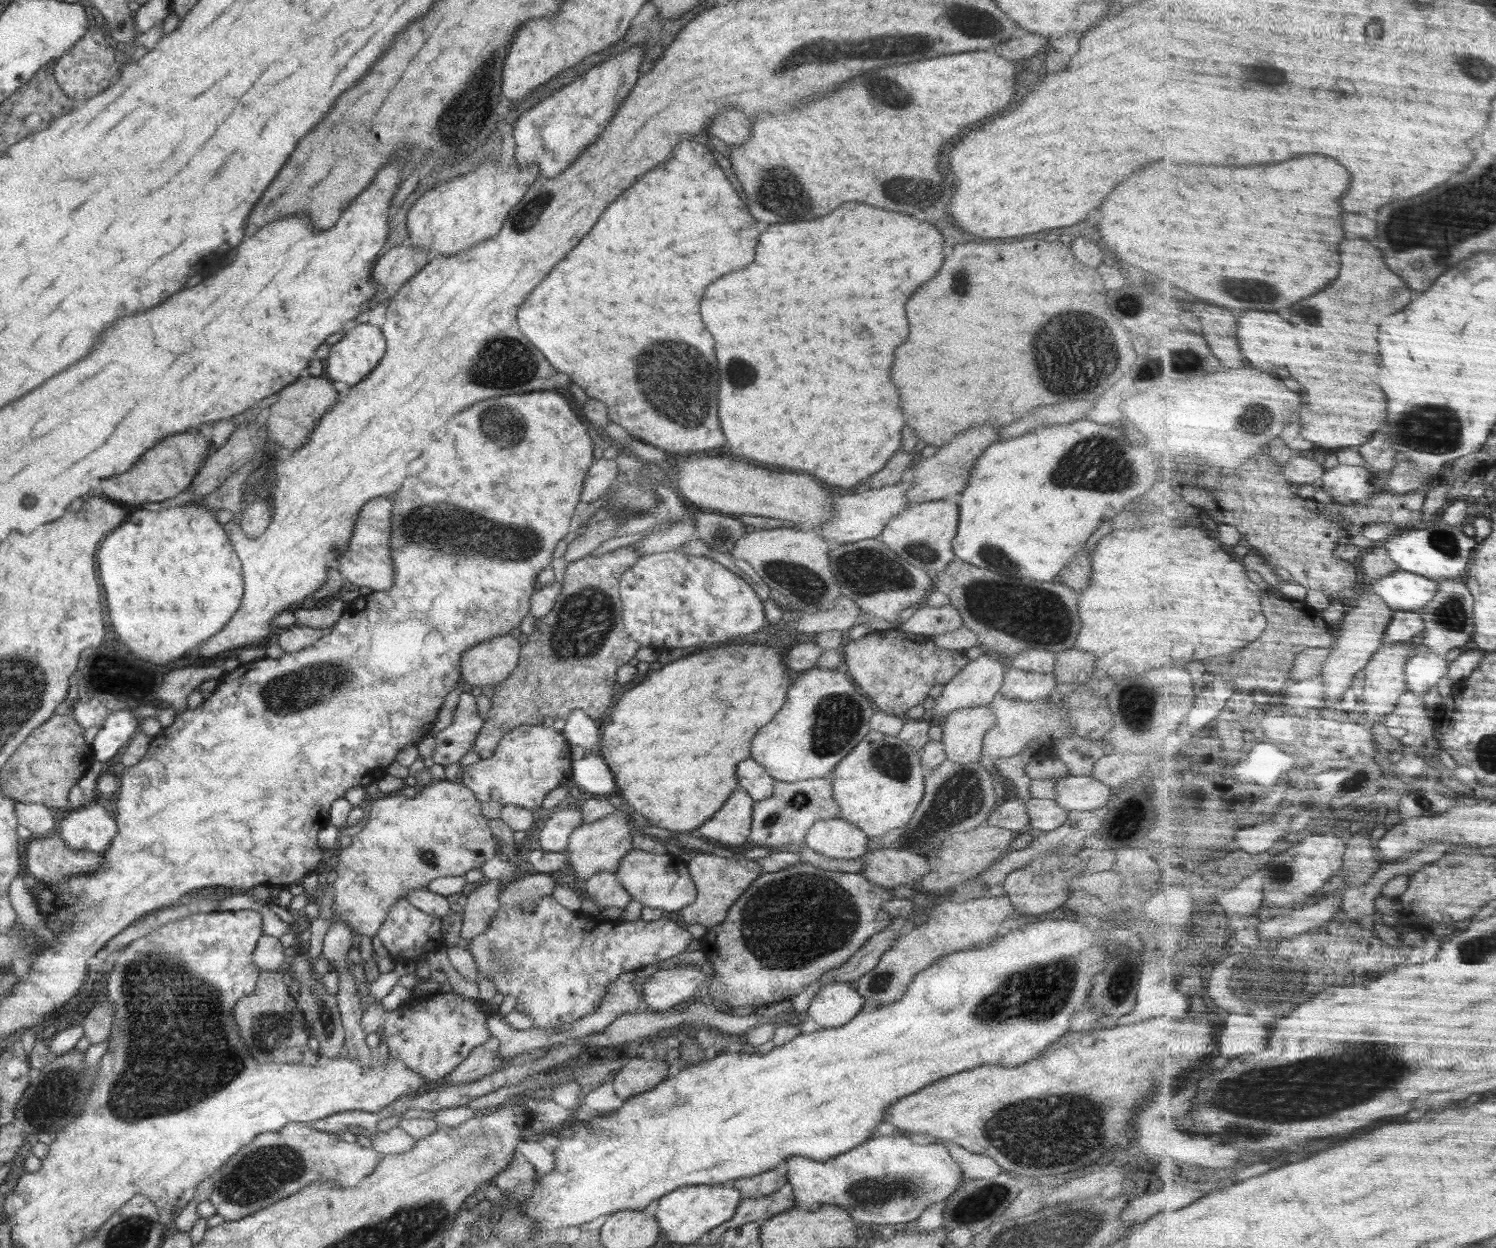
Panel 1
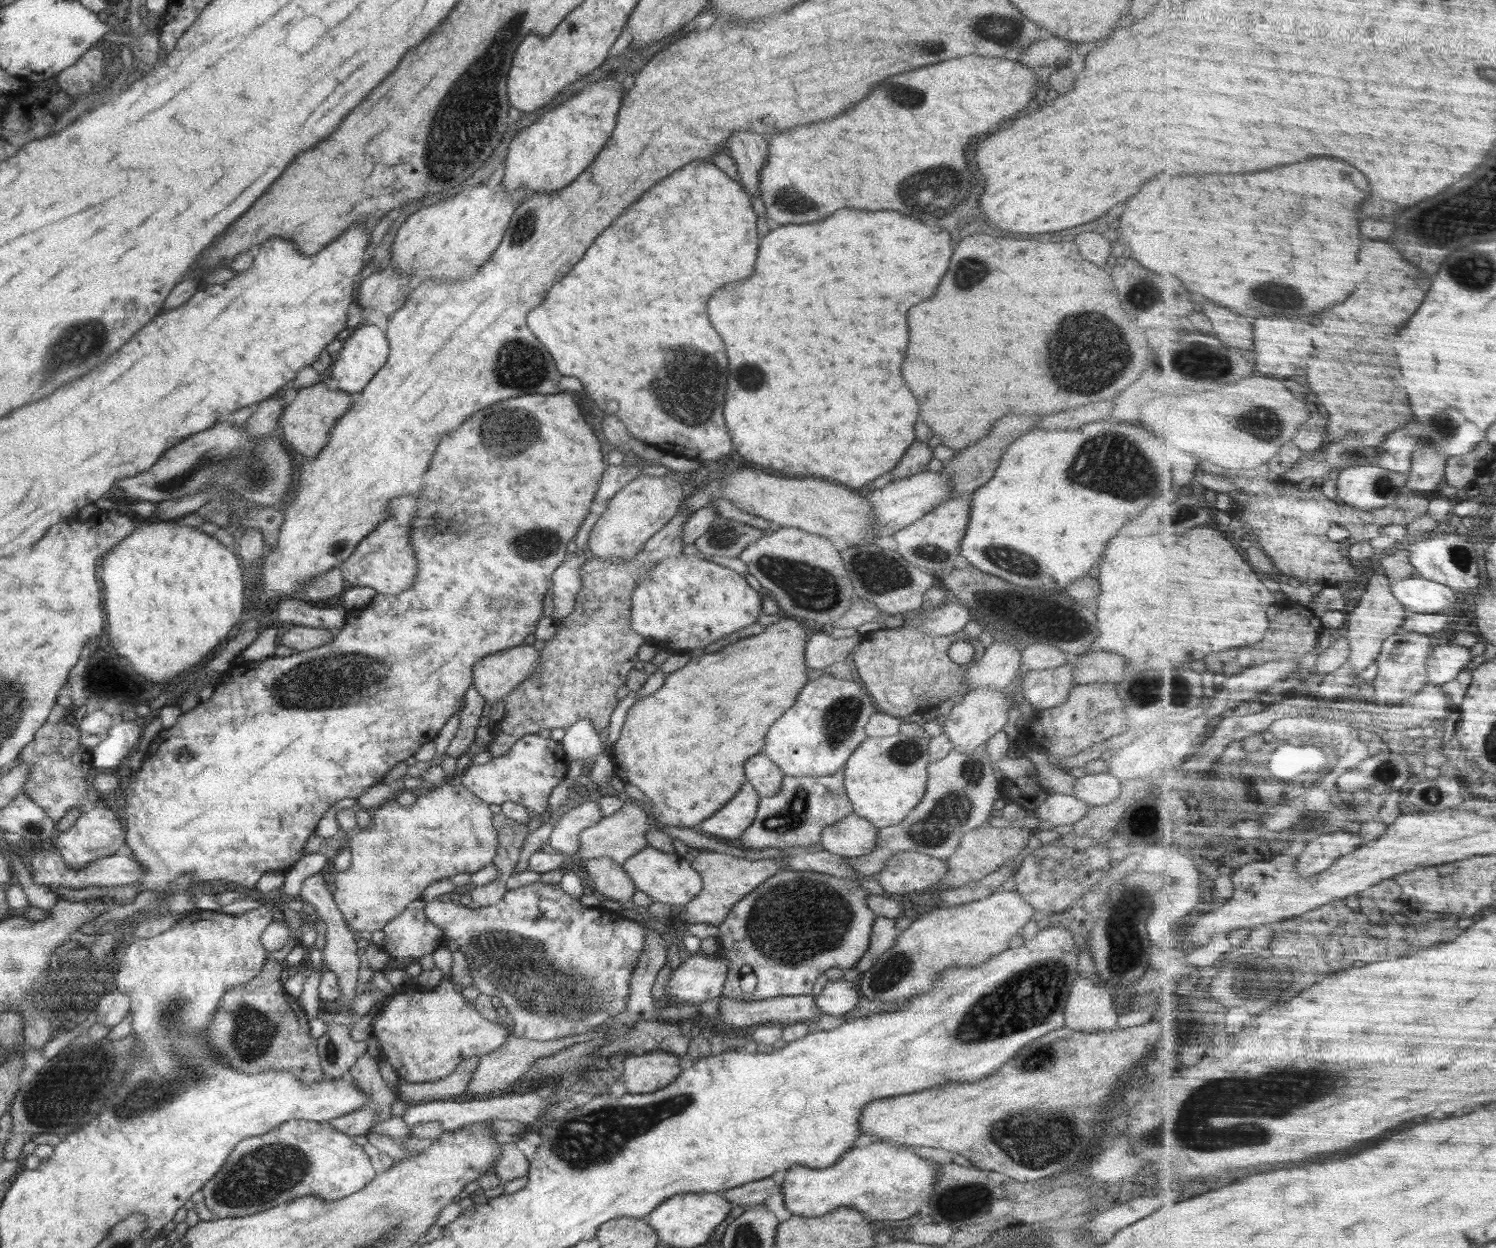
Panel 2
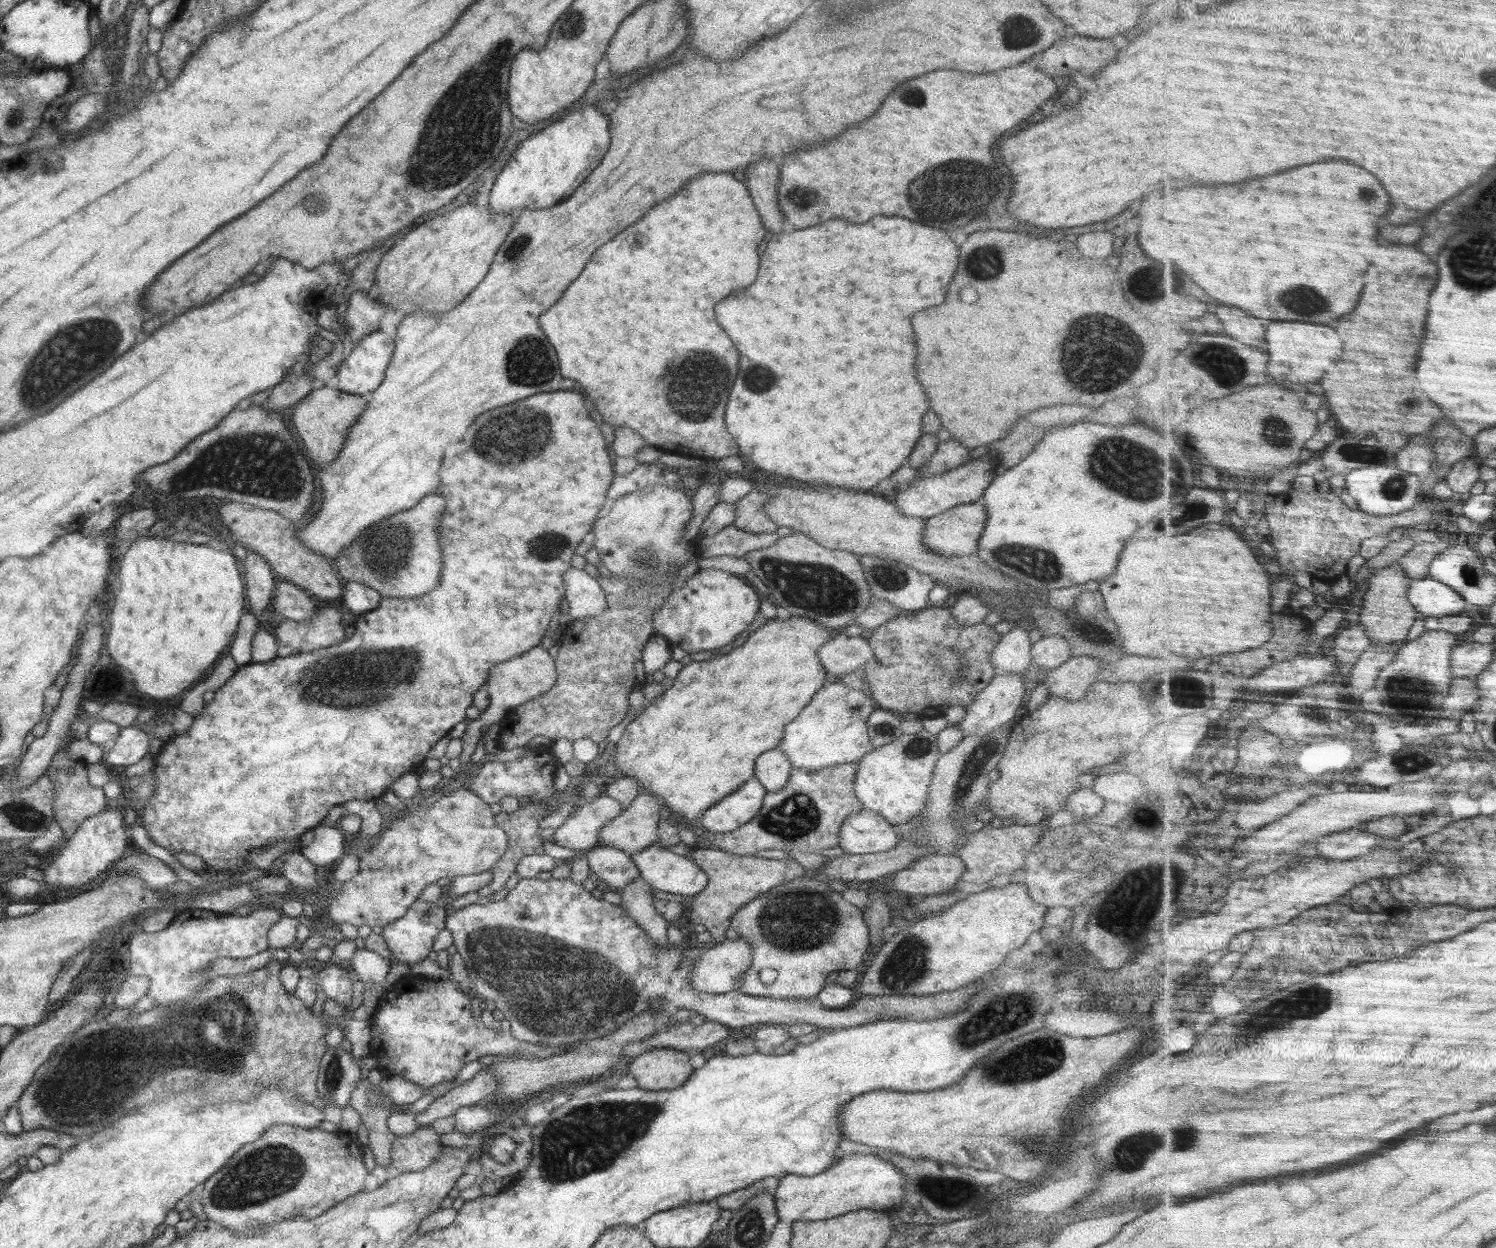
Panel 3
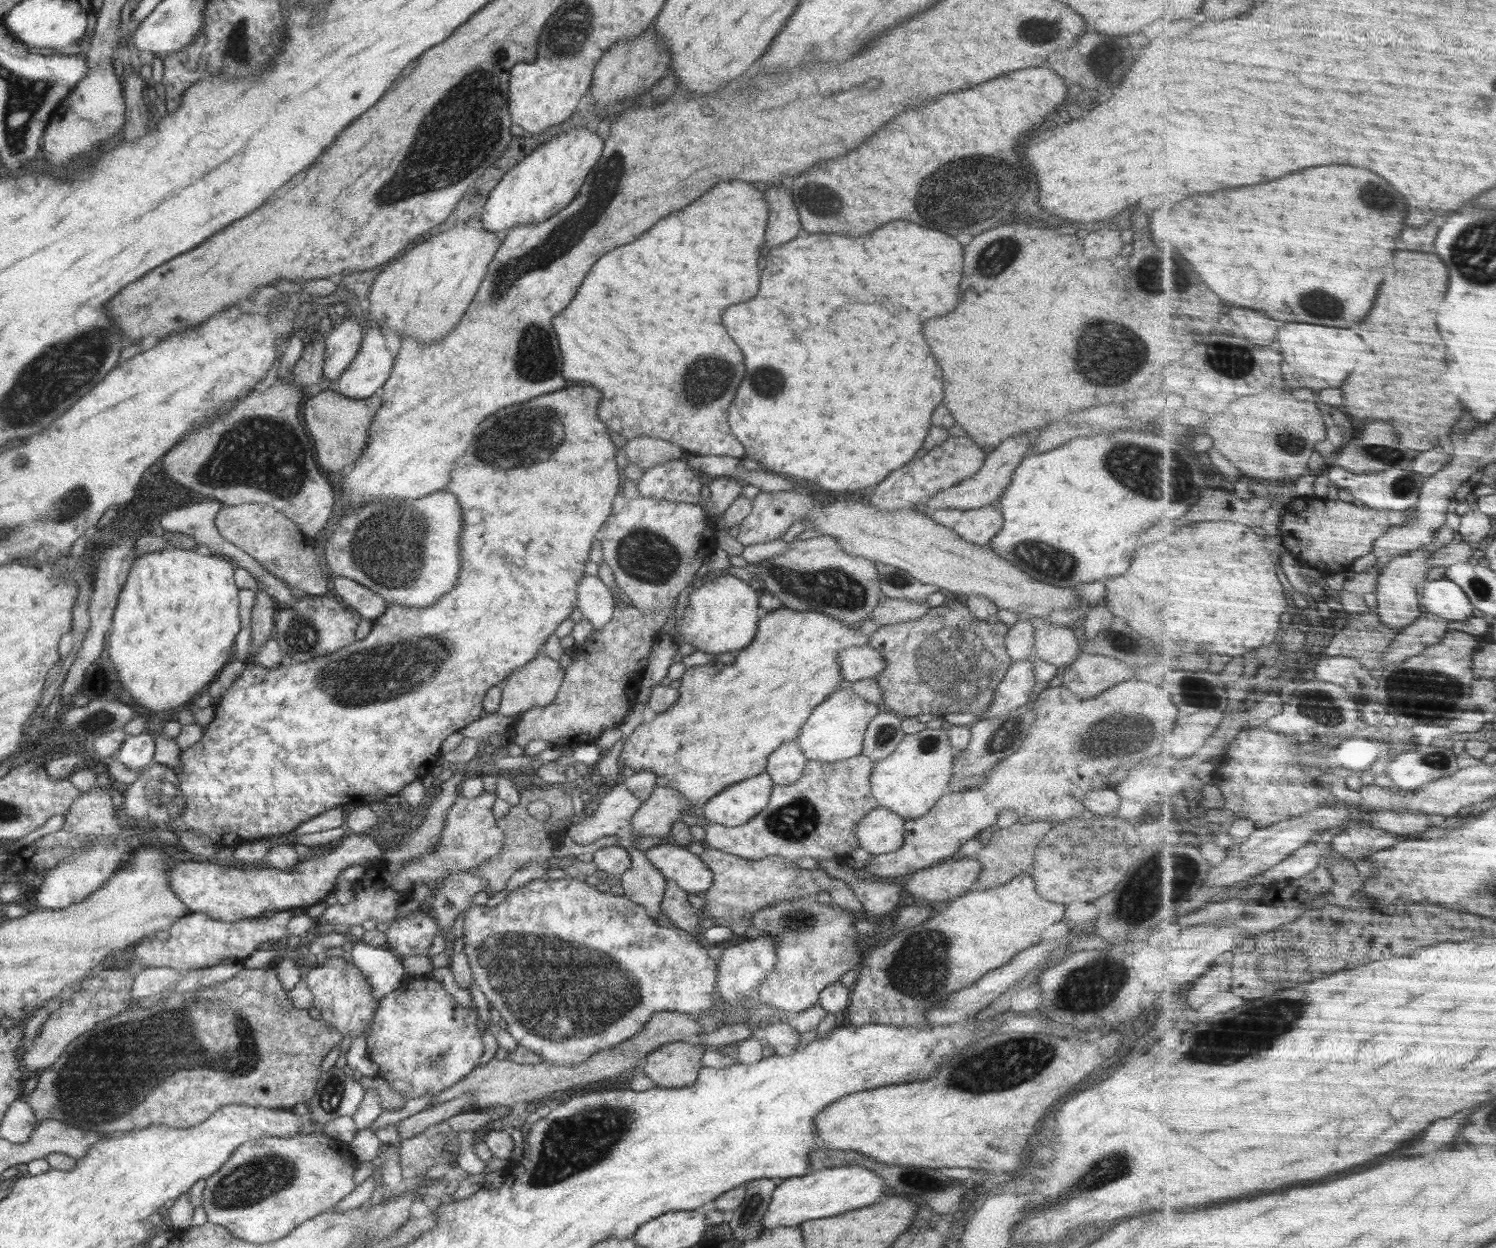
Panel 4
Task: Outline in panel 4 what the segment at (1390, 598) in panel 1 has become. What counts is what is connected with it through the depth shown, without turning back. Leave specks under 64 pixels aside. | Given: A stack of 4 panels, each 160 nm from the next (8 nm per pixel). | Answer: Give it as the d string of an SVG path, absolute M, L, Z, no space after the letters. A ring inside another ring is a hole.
M1446 576L1426 583L1420 597L1425 612L1448 620L1464 621L1480 615L1467 590Z

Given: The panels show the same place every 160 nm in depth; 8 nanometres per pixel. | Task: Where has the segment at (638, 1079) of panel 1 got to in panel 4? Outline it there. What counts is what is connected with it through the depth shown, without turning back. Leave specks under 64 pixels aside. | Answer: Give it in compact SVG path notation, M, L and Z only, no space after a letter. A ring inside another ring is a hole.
M695 1041L671 1042L653 1050L646 1057L643 1073L652 1079L655 1087L680 1088L696 1082L703 1067L704 1045Z

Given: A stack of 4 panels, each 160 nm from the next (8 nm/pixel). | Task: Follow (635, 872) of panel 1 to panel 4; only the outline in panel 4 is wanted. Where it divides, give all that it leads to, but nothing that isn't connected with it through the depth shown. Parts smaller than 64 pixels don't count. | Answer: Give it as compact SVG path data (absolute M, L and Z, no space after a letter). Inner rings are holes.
M667 840L661 845L648 848L644 856L666 880L675 882L687 893L707 891L713 885L713 872L687 847Z

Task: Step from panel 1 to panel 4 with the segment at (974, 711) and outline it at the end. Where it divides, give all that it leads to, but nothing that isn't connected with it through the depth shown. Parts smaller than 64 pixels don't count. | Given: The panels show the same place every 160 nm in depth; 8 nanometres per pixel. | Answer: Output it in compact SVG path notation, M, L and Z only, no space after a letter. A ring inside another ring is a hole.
M1031 659L1013 661L1002 682L994 693L994 701L980 718L992 720L1003 717L1018 707L1026 705L1036 684L1034 665Z

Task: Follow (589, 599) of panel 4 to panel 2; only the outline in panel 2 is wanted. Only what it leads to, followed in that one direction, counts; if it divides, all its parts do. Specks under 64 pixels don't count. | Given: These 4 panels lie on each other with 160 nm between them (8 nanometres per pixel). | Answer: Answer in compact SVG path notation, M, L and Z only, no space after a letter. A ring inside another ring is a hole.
M575 557L562 561L552 573L554 620L562 619L574 610L575 598L582 590L580 567L581 562Z

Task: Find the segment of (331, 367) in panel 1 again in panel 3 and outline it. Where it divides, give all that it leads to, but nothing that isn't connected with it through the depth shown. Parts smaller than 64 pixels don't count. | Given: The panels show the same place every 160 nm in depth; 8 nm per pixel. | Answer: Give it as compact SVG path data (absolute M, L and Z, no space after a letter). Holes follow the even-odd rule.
M381 330L360 339L338 368L338 389L368 397L384 381L395 339Z

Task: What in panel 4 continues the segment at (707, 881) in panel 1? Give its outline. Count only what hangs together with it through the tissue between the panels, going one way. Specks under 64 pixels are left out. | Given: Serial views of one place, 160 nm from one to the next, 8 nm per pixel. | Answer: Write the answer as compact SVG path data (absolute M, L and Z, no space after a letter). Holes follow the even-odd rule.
M710 847L699 855L704 865L713 872L713 885L704 894L706 906L716 926L730 928L732 934L745 936L750 929L753 914L765 906L772 906L783 900L815 897L826 890L832 897L832 903L850 911L864 910L855 892L842 880L832 878L822 869L810 870L787 863L777 856L764 859L747 860Z

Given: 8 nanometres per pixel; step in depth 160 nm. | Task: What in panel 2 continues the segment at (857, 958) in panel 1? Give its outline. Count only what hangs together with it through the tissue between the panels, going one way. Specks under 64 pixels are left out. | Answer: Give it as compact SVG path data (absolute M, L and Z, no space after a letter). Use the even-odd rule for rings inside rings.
M876 916L872 925L868 950L866 950L858 964L850 971L850 977L855 978L868 972L876 964L880 955L895 945L896 938L901 934L896 929L895 922L895 919L892 918Z

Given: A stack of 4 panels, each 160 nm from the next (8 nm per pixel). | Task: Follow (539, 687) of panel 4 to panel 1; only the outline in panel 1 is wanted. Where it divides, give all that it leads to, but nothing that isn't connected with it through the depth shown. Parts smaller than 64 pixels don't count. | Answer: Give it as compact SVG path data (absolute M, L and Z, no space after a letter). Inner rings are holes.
M512 635L489 638L461 656L461 678L466 688L493 686L508 678L518 664L521 644Z

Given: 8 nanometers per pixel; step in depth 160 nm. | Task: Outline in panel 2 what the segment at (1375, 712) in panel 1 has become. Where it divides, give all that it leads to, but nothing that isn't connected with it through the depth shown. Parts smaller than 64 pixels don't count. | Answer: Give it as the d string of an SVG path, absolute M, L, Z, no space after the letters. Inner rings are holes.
M1406 629L1400 630L1399 634L1389 638L1385 642L1383 652L1379 655L1377 662L1379 673L1373 680L1376 690L1378 690L1376 700L1384 705L1390 705L1390 702L1402 704L1424 690L1430 682L1428 665L1431 654L1440 643L1432 635L1410 632Z

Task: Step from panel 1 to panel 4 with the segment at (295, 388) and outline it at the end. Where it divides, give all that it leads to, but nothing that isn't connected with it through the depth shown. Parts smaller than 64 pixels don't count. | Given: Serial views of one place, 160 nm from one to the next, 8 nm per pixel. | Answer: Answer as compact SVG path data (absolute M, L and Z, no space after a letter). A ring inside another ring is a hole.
M334 387L306 402L304 420L314 445L315 458L324 470L343 474L352 468L368 445L369 428L383 398L379 392L365 399L348 398Z

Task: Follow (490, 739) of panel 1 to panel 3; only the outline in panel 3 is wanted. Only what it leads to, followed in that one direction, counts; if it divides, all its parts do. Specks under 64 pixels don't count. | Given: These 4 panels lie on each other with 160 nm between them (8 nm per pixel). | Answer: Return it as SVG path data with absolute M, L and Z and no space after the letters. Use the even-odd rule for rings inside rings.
M705 483L700 484L698 489L691 494L693 509L691 520L685 526L683 537L687 541L692 541L698 534L701 534L701 526L710 510L719 503L718 485ZM679 570L667 572L664 585L642 584L642 587L632 587L626 580L620 580L611 572L600 573L596 582L604 591L607 607L598 616L589 616L584 619L574 619L563 629L559 640L560 649L555 659L556 682L548 692L541 694L513 709L514 718L508 716L508 728L512 728L512 735L500 737L500 746L506 750L514 747L527 747L535 736L547 736L555 740L567 738L578 740L579 738L591 738L596 744L604 741L610 729L618 725L628 712L628 694L633 690L638 681L634 663L641 660L645 644L656 634L653 627L653 618L664 604L665 598L672 593L674 579Z

